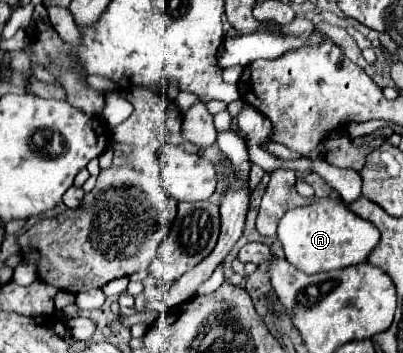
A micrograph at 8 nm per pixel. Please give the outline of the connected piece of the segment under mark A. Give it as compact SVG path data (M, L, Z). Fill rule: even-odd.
M322 197L308 207L290 209L278 225L278 239L288 263L304 273L320 273L366 261L370 251L378 245L378 229L374 229L366 219L354 215L342 201Z

